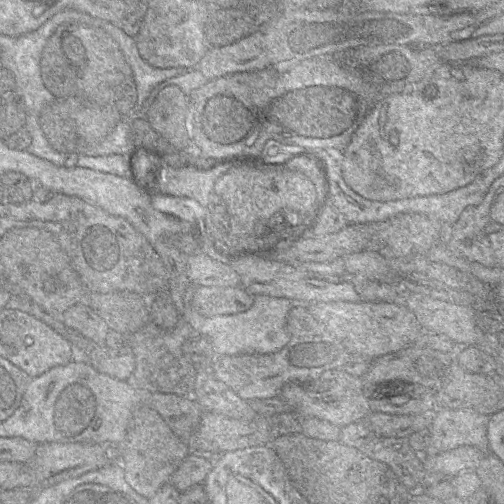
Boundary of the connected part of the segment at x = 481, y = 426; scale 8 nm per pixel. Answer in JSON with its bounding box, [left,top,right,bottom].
[424,409,490,456]

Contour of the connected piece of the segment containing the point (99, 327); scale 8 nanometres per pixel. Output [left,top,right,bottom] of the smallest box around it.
[62,304,109,346]

